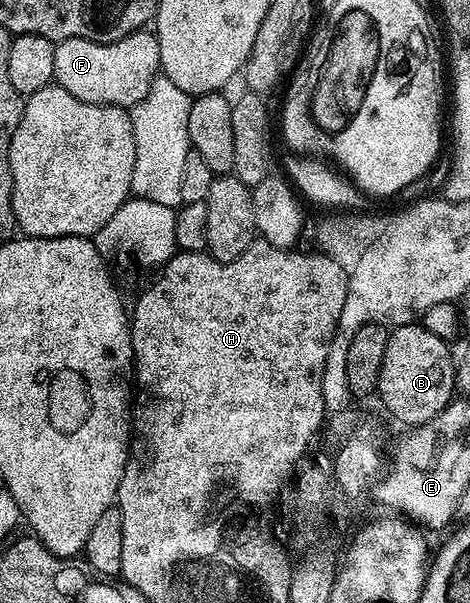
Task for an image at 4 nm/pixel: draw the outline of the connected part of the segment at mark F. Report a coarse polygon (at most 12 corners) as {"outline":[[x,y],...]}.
{"outline":[[151,29],[55,43],[54,82],[132,109],[161,75]]}

